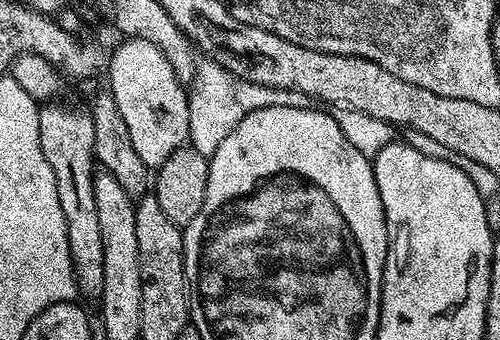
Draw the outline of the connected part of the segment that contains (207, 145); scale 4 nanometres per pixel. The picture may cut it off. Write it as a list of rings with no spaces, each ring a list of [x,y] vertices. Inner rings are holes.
[[[201,60],[196,66],[196,78],[190,83],[188,93],[188,141],[198,151],[198,155],[210,159],[214,151],[218,151],[218,143],[222,143],[222,139],[226,139],[226,135],[230,135],[230,131],[234,131],[234,127],[238,127],[238,123],[250,115],[250,111],[275,105],[307,109],[310,98],[305,93],[295,93],[292,89],[271,89],[269,85],[243,81],[241,77],[223,69],[217,61]]]

